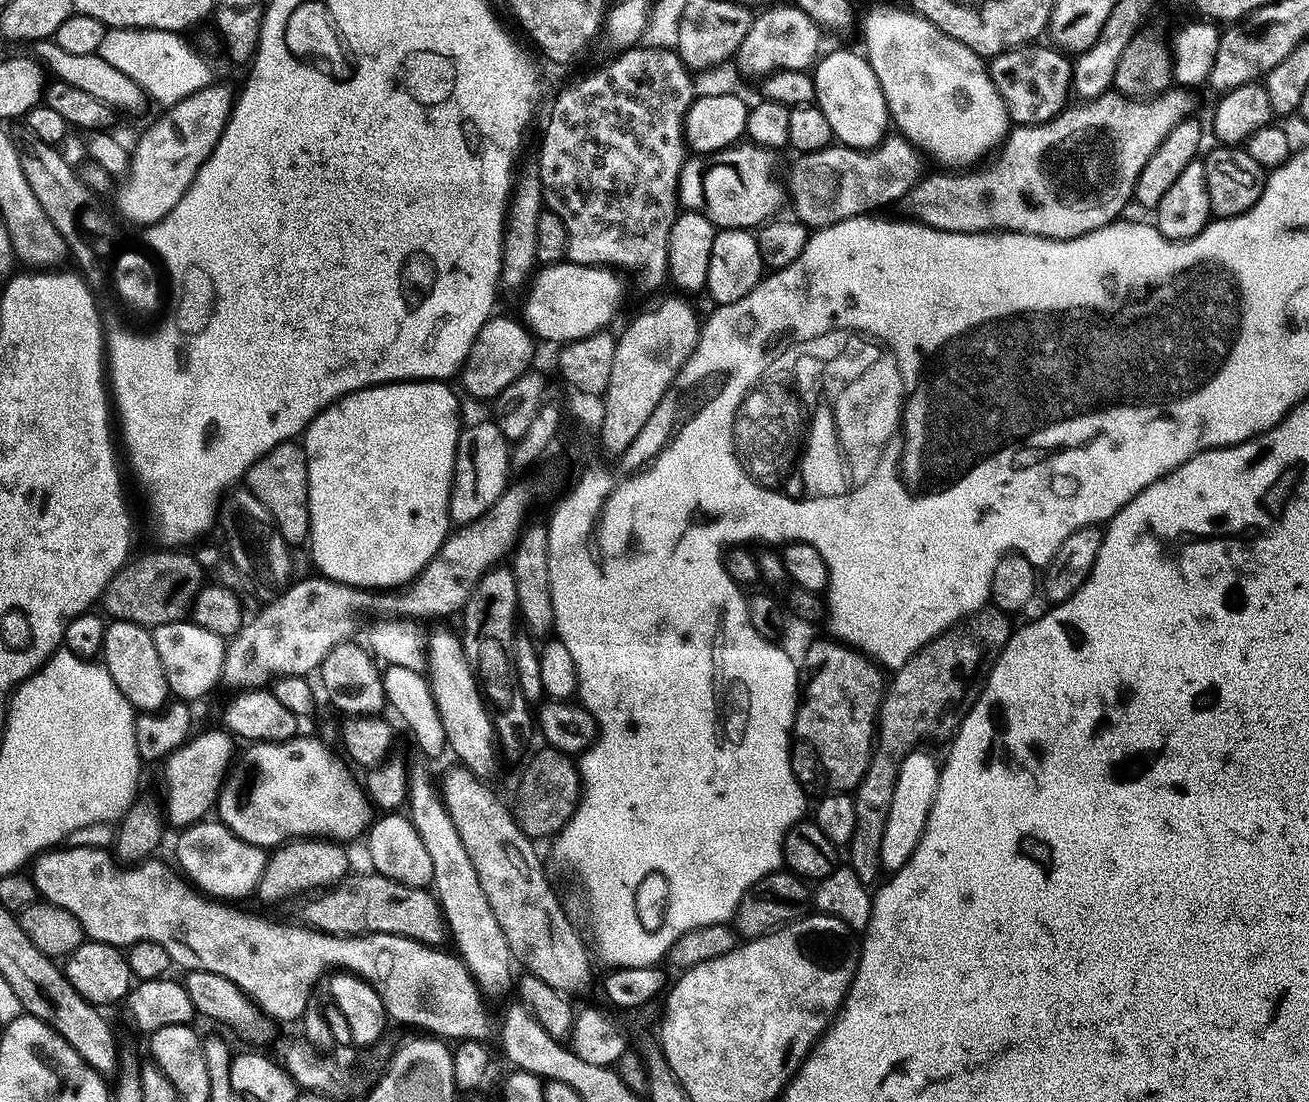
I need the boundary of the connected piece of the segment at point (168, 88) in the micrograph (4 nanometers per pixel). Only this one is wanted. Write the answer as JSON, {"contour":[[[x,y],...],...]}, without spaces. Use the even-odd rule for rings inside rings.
{"contour":[[[118,28],[109,31],[102,42],[99,56],[106,58],[114,70],[122,70],[126,78],[138,82],[142,86],[149,101],[164,104],[165,109],[174,107],[212,87],[214,77],[212,68],[187,44],[187,39],[170,32],[150,32],[139,28]]]}

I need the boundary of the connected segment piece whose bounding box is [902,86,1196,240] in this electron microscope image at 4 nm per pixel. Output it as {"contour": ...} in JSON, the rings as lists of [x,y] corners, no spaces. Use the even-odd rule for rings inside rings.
{"contour":[[[1179,86],[1164,92],[1161,96],[1154,96],[1151,100],[1129,98],[1121,96],[1115,90],[1111,90],[1096,100],[1081,103],[1081,108],[1069,107],[1061,112],[1056,119],[1051,120],[1049,124],[1013,127],[1008,139],[1004,141],[999,149],[998,155],[991,162],[985,163],[983,166],[973,167],[971,170],[940,170],[937,176],[927,175],[921,180],[919,186],[914,190],[910,190],[910,194],[906,194],[906,198],[902,201],[903,215],[917,224],[924,224],[927,228],[933,228],[939,232],[966,234],[967,236],[1019,234],[1022,236],[1041,236],[1043,240],[1077,240],[1083,236],[1088,236],[1092,232],[1097,232],[1106,226],[1117,223],[1123,217],[1120,215],[1127,210],[1128,203],[1130,205],[1133,203],[1138,178],[1142,174],[1142,170],[1146,170],[1146,162],[1150,162],[1150,158],[1154,158],[1154,154],[1158,154],[1162,142],[1166,142],[1166,138],[1170,138],[1170,130],[1174,130],[1181,122],[1189,119],[1195,113],[1192,111],[1196,108],[1196,100],[1192,96],[1194,95],[1191,91]]]}

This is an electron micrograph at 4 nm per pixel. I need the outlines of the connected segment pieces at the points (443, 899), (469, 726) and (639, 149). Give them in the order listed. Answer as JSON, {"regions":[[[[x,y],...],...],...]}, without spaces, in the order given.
{"regions":[[[[416,768],[411,769],[410,772],[410,787],[408,790],[408,798],[407,798],[407,807],[410,809],[412,807],[412,811],[410,811],[410,817],[413,822],[413,826],[415,826],[418,830],[418,834],[421,835],[422,841],[426,844],[426,849],[430,852],[431,861],[434,864],[434,892],[435,895],[439,899],[440,907],[443,908],[443,916],[447,923],[447,931],[450,933],[451,939],[456,939],[456,948],[455,951],[458,953],[461,960],[463,960],[464,964],[468,969],[472,972],[472,976],[476,979],[476,983],[480,985],[480,991],[487,994],[489,997],[492,996],[500,996],[504,991],[507,990],[508,987],[510,989],[514,984],[514,977],[512,978],[512,968],[514,969],[514,961],[512,959],[512,951],[510,950],[510,946],[506,942],[506,934],[502,934],[502,926],[498,926],[498,918],[494,918],[494,910],[490,910],[490,902],[486,898],[486,890],[482,890],[482,882],[478,882],[478,870],[474,870],[474,862],[470,862],[470,854],[466,854],[466,846],[462,846],[462,838],[458,838],[458,830],[454,830],[454,822],[450,818],[450,814],[446,810],[446,806],[444,805],[443,795],[434,783],[432,784],[432,776],[427,772],[424,768]]],[[[440,632],[428,641],[428,670],[437,712],[442,726],[445,727],[448,748],[451,755],[457,756],[463,767],[471,770],[475,776],[489,778],[496,772],[496,752],[498,741],[496,728],[480,685],[468,664],[464,653],[464,642],[452,632]]],[[[639,46],[628,51],[621,51],[613,64],[597,70],[593,76],[572,84],[556,100],[552,108],[552,117],[544,128],[544,141],[540,144],[540,181],[544,191],[544,202],[547,211],[558,214],[562,223],[566,225],[568,235],[568,260],[573,264],[581,264],[587,268],[610,268],[621,273],[640,272],[639,281],[642,286],[650,286],[650,294],[661,291],[663,284],[669,283],[668,275],[668,247],[670,234],[674,230],[674,222],[680,215],[680,175],[684,164],[690,158],[688,141],[684,138],[684,123],[688,117],[690,106],[698,99],[698,91],[692,85],[693,77],[690,69],[680,61],[680,54],[675,50],[667,52],[664,48],[646,48]]]]}

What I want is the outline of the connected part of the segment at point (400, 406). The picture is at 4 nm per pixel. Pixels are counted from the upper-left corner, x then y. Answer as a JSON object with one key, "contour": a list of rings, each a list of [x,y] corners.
{"contour":[[[405,382],[402,384],[381,384],[378,388],[363,388],[361,392],[355,392],[349,396],[343,396],[337,404],[332,404],[325,410],[318,419],[312,423],[308,431],[302,437],[304,453],[308,459],[308,487],[310,488],[310,518],[312,519],[312,534],[310,537],[310,549],[312,548],[312,560],[320,567],[319,575],[329,580],[334,580],[338,584],[346,584],[350,588],[361,590],[399,590],[411,585],[416,577],[420,576],[428,569],[428,564],[438,554],[438,550],[445,544],[450,535],[450,517],[452,514],[452,480],[456,476],[456,451],[462,431],[460,424],[460,404],[456,401],[454,393],[448,389],[449,385],[444,382]]]}

